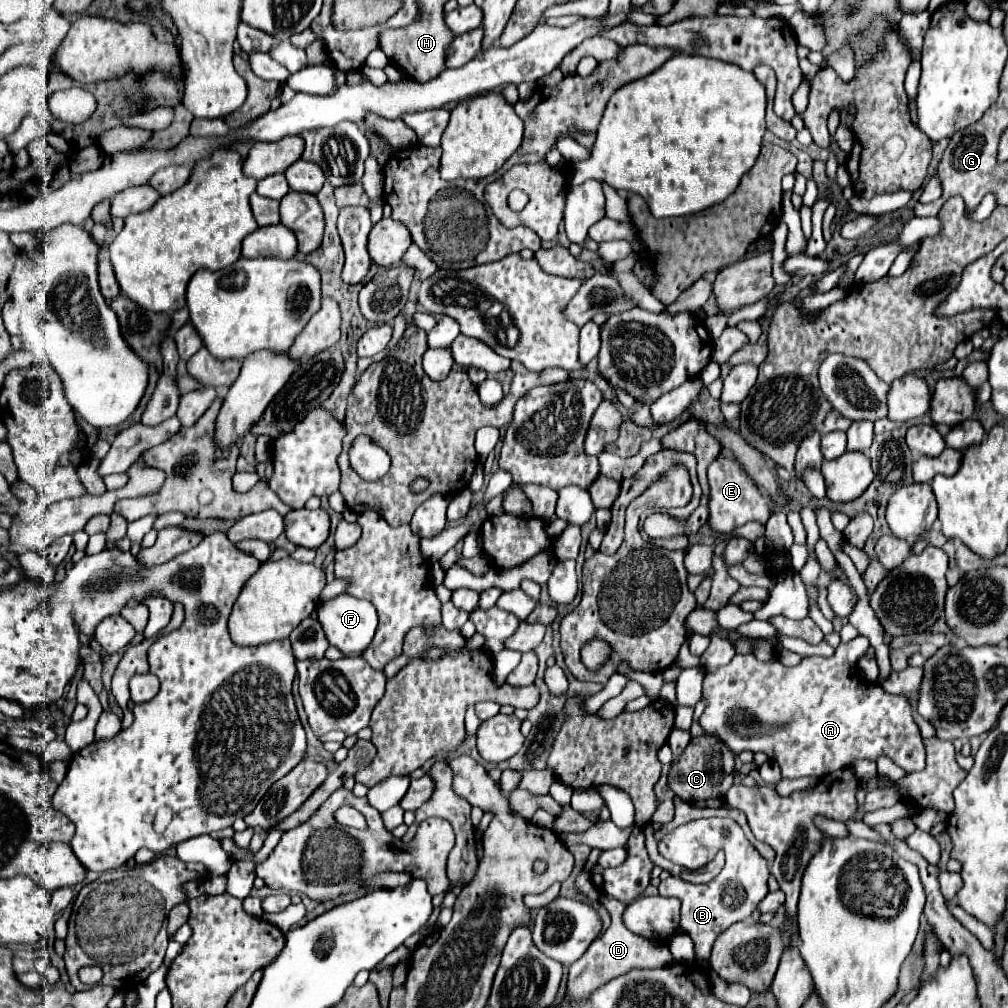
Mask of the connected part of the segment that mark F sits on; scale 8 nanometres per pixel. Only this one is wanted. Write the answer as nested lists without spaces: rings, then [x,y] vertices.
[[[339,595],[329,603],[319,605],[317,617],[323,625],[323,631],[329,639],[329,643],[333,647],[337,647],[345,657],[351,655],[361,655],[361,651],[365,651],[365,647],[369,647],[369,643],[373,641],[373,635],[377,631],[377,611],[369,601],[351,597],[351,595]]]

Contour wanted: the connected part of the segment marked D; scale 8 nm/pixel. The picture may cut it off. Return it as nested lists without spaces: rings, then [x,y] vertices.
[[[601,893],[599,901],[607,907],[607,911],[611,913],[611,927],[601,933],[591,945],[589,949],[583,953],[583,957],[579,957],[568,971],[567,981],[567,995],[573,997],[573,999],[583,999],[583,997],[589,997],[595,989],[599,989],[601,985],[609,983],[611,979],[619,977],[619,975],[625,975],[627,971],[631,969],[655,969],[655,967],[665,967],[665,965],[671,965],[675,962],[671,951],[661,945],[659,941],[651,941],[651,939],[641,939],[639,935],[633,935],[623,919],[621,919],[621,913],[625,911],[627,903],[621,903],[619,899],[613,899],[605,893]]]

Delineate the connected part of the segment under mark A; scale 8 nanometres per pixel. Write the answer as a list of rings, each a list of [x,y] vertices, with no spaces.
[[[857,637],[847,645],[841,643],[833,657],[805,657],[797,667],[783,667],[779,661],[761,663],[753,659],[753,655],[737,653],[729,665],[721,667],[717,673],[705,675],[703,697],[709,701],[709,705],[699,717],[699,723],[707,735],[717,737],[735,753],[745,749],[753,753],[767,753],[769,759],[779,763],[785,779],[819,779],[837,769],[845,769],[859,759],[877,761],[881,755],[893,759],[893,763],[907,773],[921,771],[925,769],[925,745],[907,697],[887,693],[877,683],[871,683],[859,675],[857,661],[867,653],[867,649],[869,639]]]

